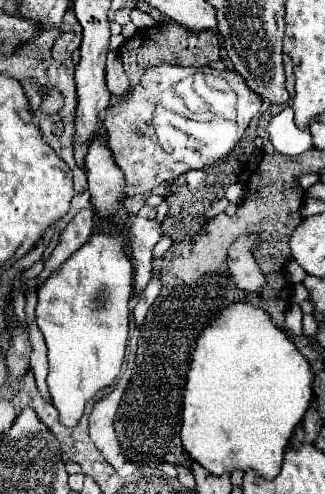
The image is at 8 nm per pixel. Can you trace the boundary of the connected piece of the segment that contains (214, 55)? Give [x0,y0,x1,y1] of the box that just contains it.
[118,22,220,86]

